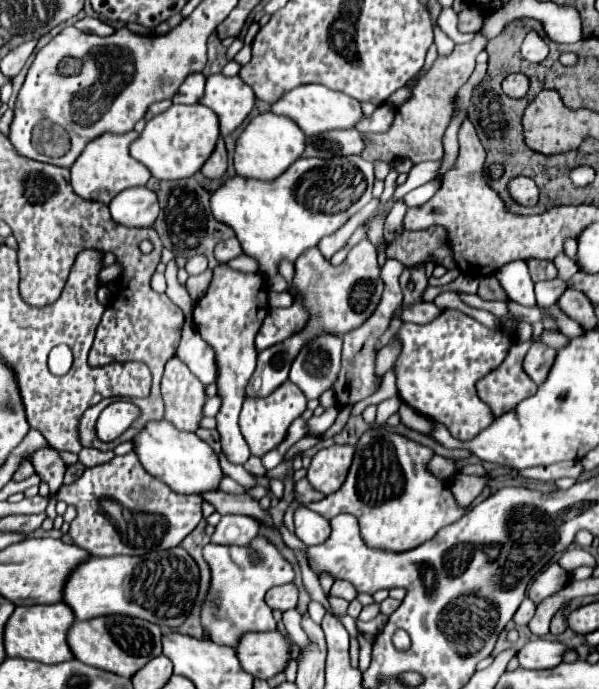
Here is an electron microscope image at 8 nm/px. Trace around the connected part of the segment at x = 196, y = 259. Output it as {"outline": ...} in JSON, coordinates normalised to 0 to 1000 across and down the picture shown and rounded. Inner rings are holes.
{"outline":[[[324,370],[324,373],[317,373],[314,382],[311,382],[314,399],[334,399],[334,396],[341,396],[344,390],[347,390],[347,379],[344,379],[344,373],[337,373],[337,370]]]}

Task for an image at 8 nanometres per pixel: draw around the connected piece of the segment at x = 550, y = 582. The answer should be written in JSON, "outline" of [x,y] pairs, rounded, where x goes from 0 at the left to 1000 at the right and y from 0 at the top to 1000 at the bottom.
{"outline":[[[922,817],[912,829],[905,829],[895,843],[885,849],[881,855],[881,866],[898,878],[905,869],[925,864],[928,858],[935,858],[938,852],[945,852],[952,843],[952,835],[932,820],[932,817]]]}

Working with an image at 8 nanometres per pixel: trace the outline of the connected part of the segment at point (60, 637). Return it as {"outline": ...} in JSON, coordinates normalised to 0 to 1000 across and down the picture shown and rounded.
{"outline":[[[83,875],[83,878],[50,878],[50,881],[27,881],[17,901],[7,910],[7,942],[10,954],[40,954],[67,962],[104,962],[117,959],[120,945],[110,933],[110,919],[124,901],[124,890],[114,878]]]}

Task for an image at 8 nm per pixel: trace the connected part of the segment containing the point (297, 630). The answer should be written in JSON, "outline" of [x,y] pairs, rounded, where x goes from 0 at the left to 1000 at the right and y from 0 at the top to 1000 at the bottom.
{"outline":[[[484,884],[484,887],[471,891],[471,903],[477,910],[477,919],[494,936],[508,936],[511,933],[511,922],[504,919],[504,910],[501,910],[501,896],[504,893],[494,884]]]}

